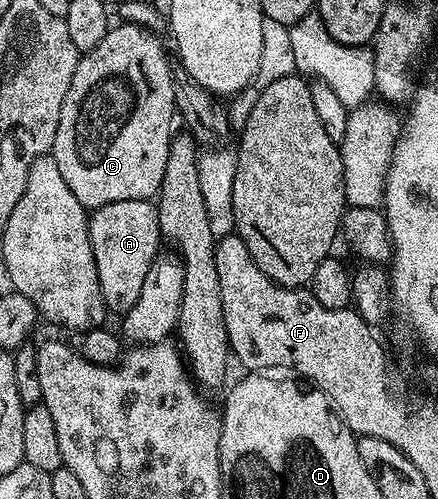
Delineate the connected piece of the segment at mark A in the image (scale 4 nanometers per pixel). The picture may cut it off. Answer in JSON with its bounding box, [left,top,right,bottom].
[89,199,164,315]

